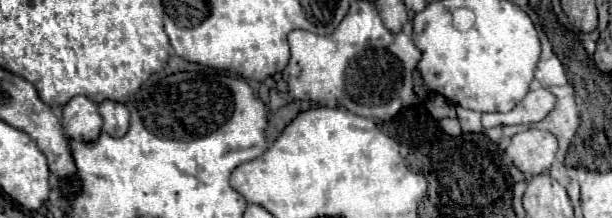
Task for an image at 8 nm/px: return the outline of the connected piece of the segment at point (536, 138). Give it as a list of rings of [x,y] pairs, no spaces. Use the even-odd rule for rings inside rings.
[[[531,128],[515,134],[505,152],[525,176],[535,176],[551,168],[557,148],[557,138],[551,132]]]

